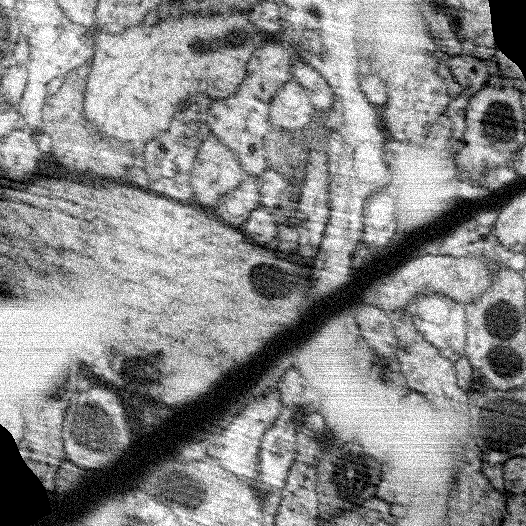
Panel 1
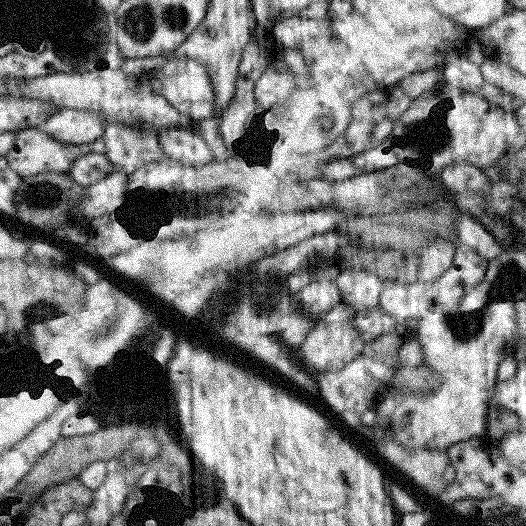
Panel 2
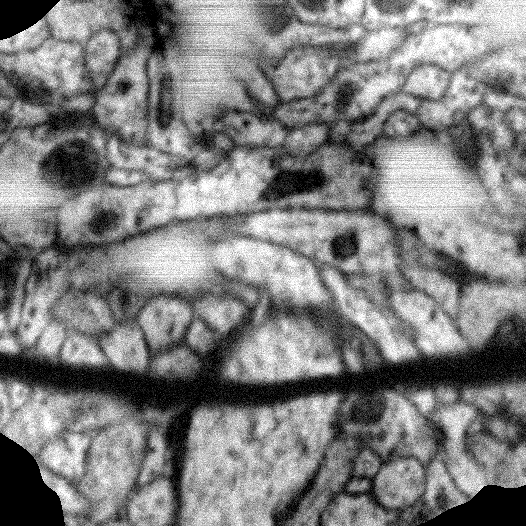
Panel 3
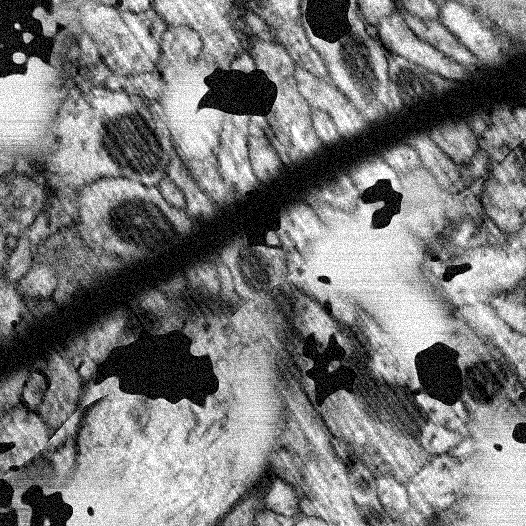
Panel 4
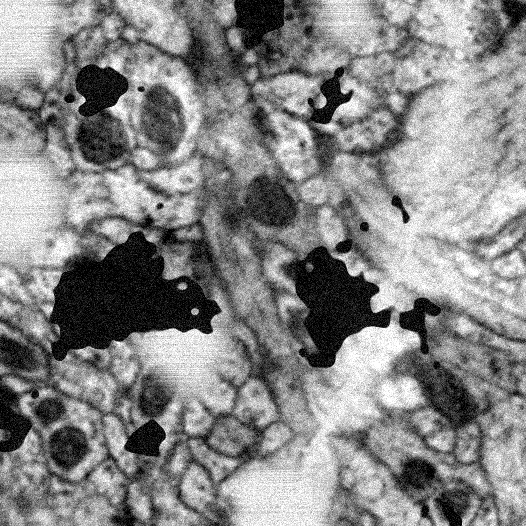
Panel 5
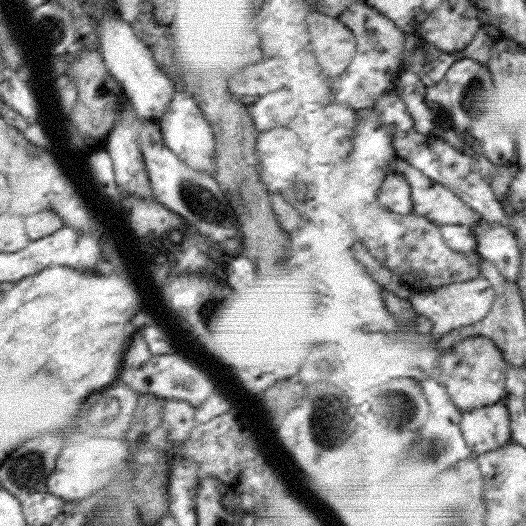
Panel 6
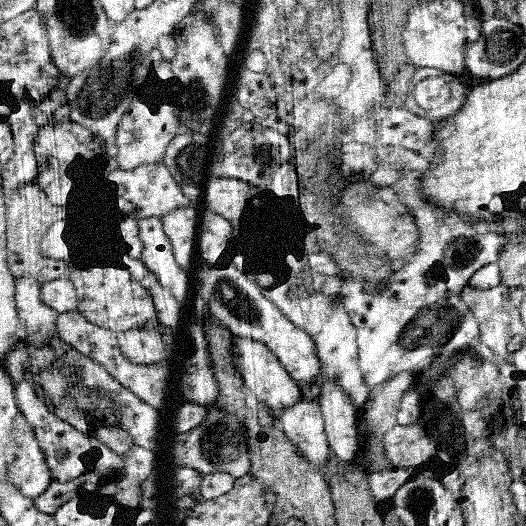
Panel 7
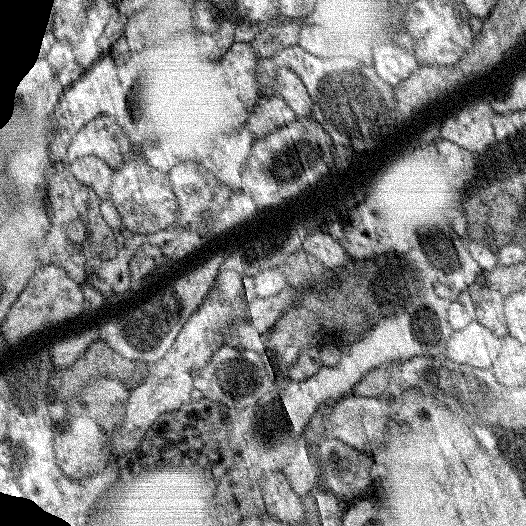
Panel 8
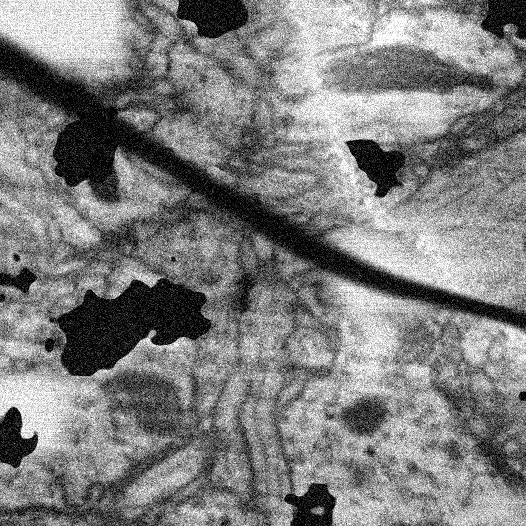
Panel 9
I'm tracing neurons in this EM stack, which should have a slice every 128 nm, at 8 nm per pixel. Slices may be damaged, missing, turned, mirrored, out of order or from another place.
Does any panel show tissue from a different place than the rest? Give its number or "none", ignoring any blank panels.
9

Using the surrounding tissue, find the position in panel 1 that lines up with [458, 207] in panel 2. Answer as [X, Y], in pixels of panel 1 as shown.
[327, 90]

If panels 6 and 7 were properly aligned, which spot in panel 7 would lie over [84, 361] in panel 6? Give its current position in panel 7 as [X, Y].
[450, 145]

